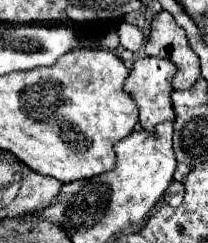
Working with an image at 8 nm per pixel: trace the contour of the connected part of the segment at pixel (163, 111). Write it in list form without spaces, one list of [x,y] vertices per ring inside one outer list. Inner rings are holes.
[[[142,57],[134,63],[128,79],[124,81],[124,91],[130,93],[134,97],[134,101],[138,103],[140,125],[146,131],[152,131],[158,123],[174,119],[174,109],[172,109],[172,101],[170,101],[170,91],[172,91],[170,81],[172,81],[174,73],[176,73],[176,67],[172,61],[166,61],[160,57]]]

